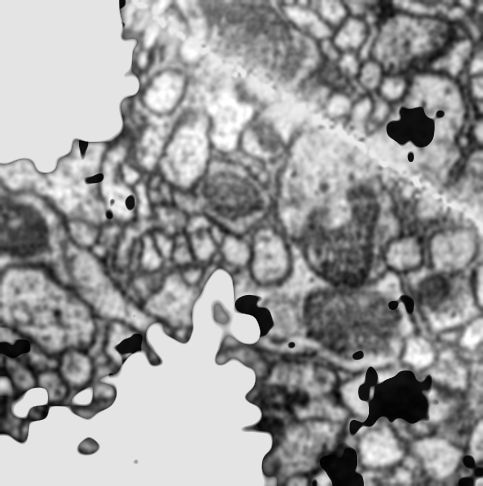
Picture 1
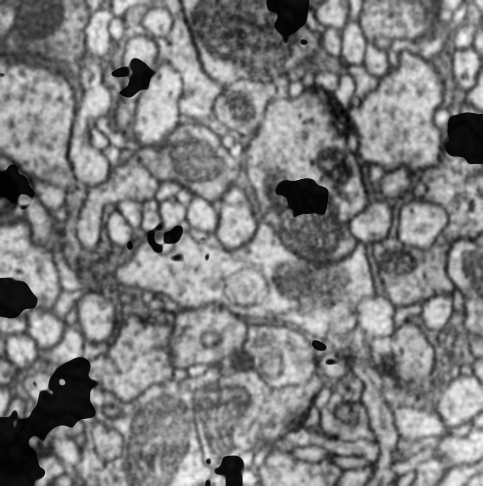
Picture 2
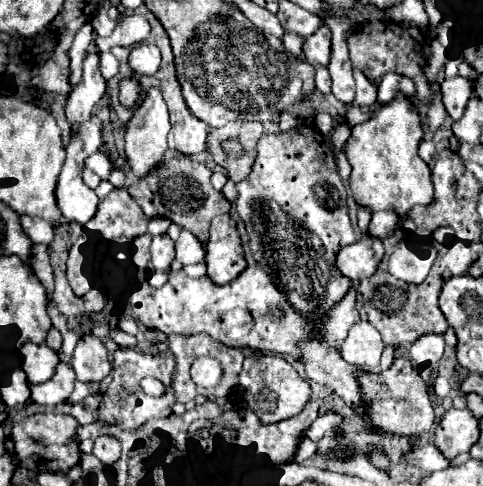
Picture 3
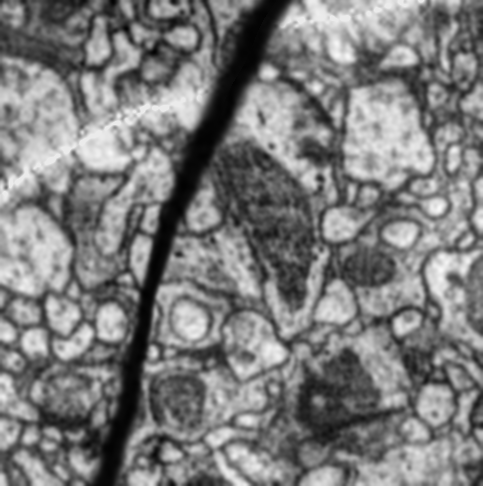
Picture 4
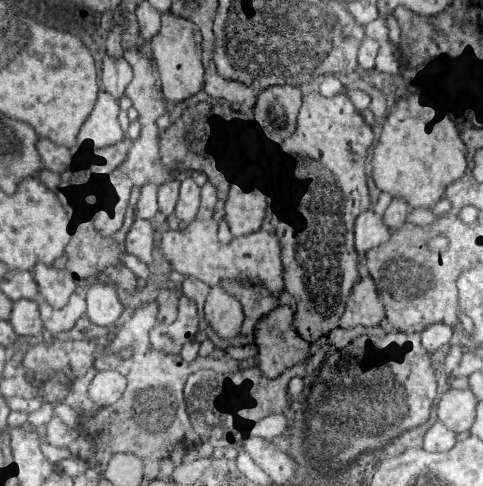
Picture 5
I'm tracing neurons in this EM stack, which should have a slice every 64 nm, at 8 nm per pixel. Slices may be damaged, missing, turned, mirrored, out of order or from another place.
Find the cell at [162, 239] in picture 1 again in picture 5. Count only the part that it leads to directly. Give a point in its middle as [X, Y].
[147, 206]

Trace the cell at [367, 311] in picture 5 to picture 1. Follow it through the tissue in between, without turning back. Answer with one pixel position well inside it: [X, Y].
[421, 354]

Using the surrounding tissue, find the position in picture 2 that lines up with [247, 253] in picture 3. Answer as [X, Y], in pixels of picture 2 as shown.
[256, 218]

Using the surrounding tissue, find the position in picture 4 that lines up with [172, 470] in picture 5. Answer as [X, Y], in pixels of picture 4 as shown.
[137, 469]

